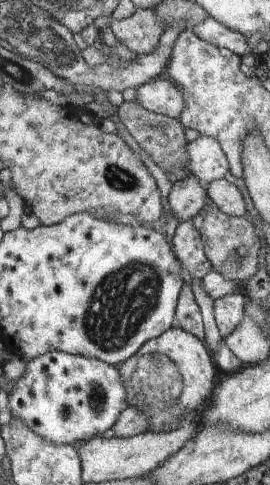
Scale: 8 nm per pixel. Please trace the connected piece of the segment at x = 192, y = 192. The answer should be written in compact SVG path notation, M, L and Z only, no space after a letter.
M191 174L176 180L168 195L171 215L182 222L192 220L204 205L204 195L206 187L200 185L198 177Z

